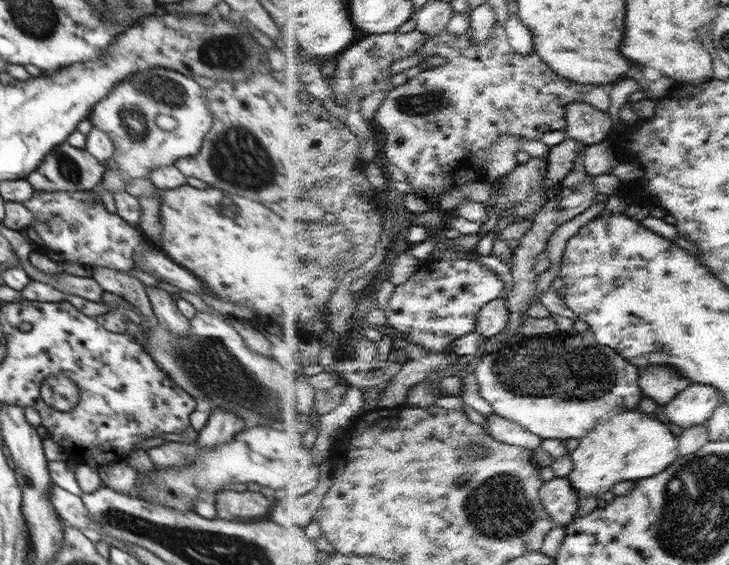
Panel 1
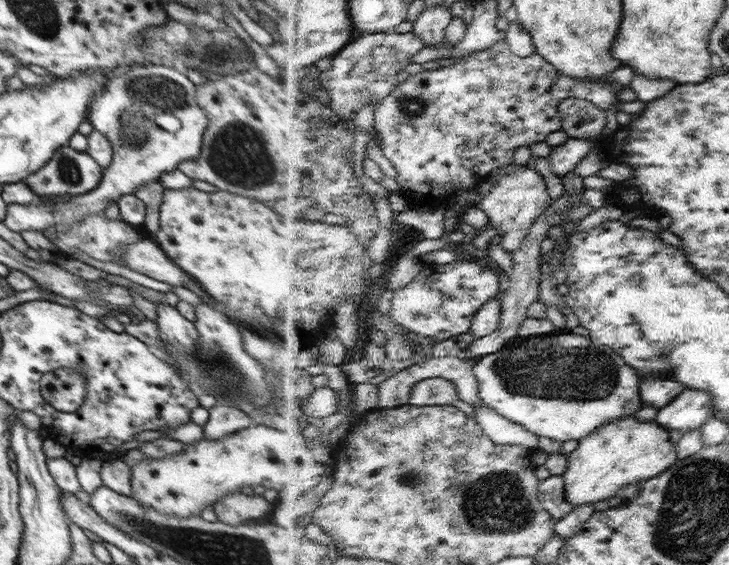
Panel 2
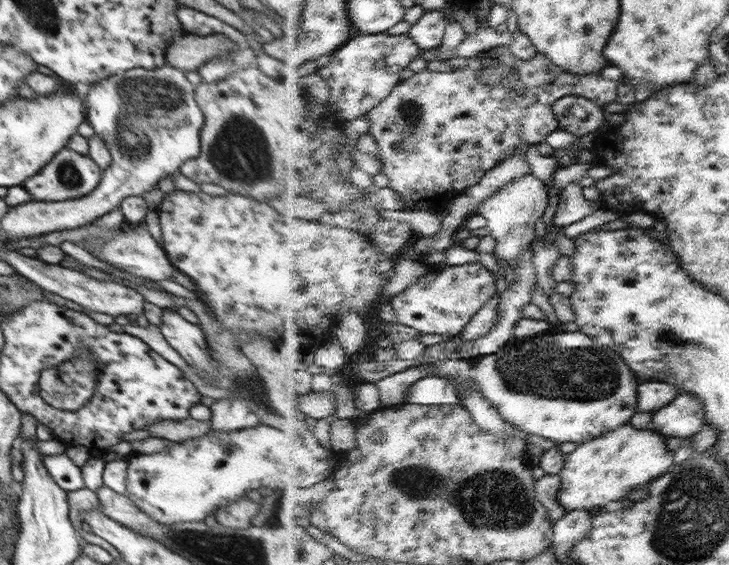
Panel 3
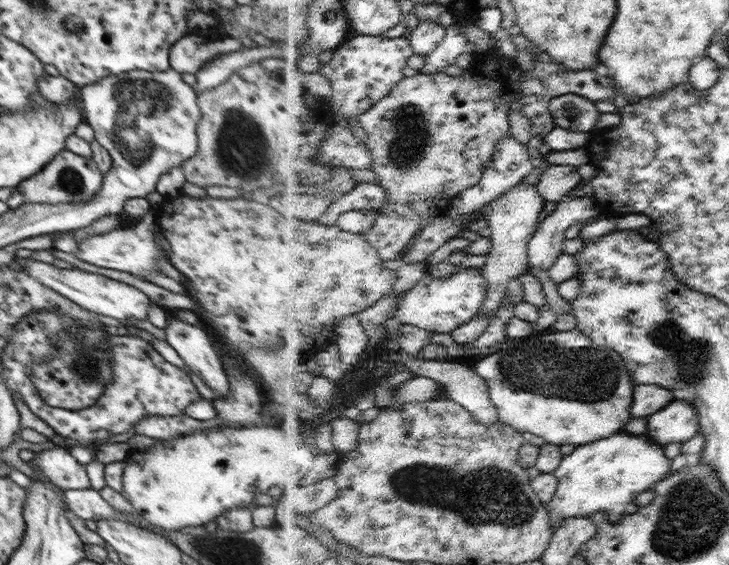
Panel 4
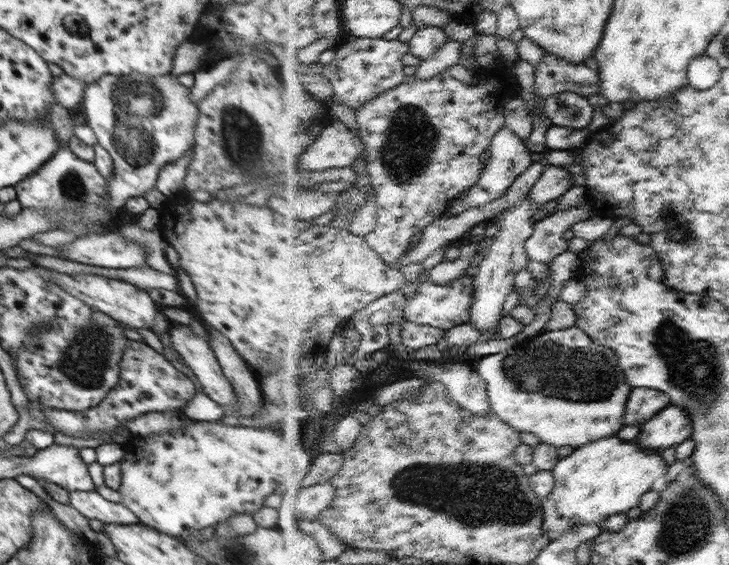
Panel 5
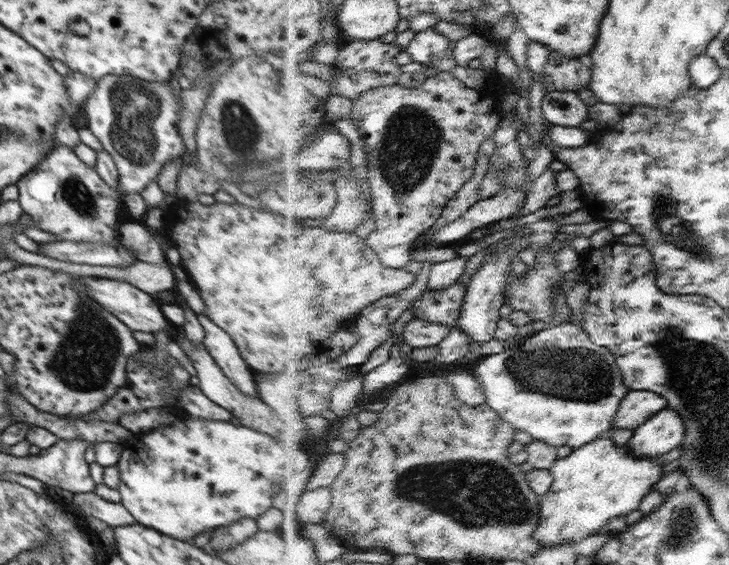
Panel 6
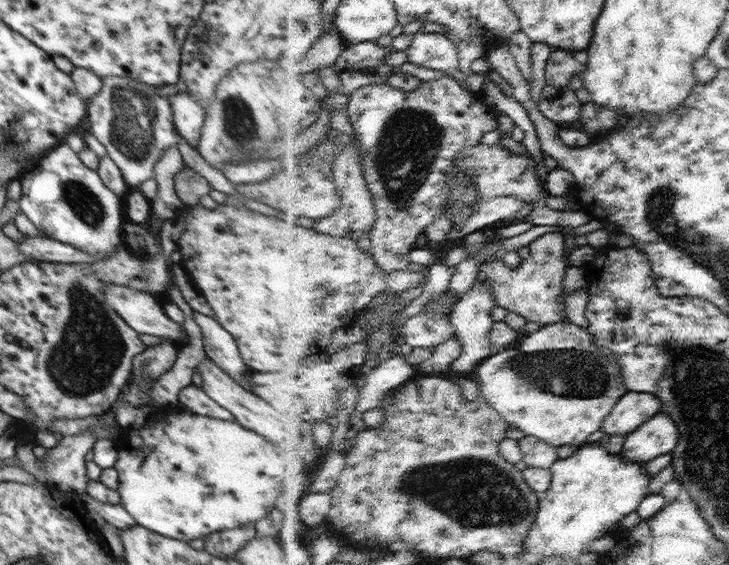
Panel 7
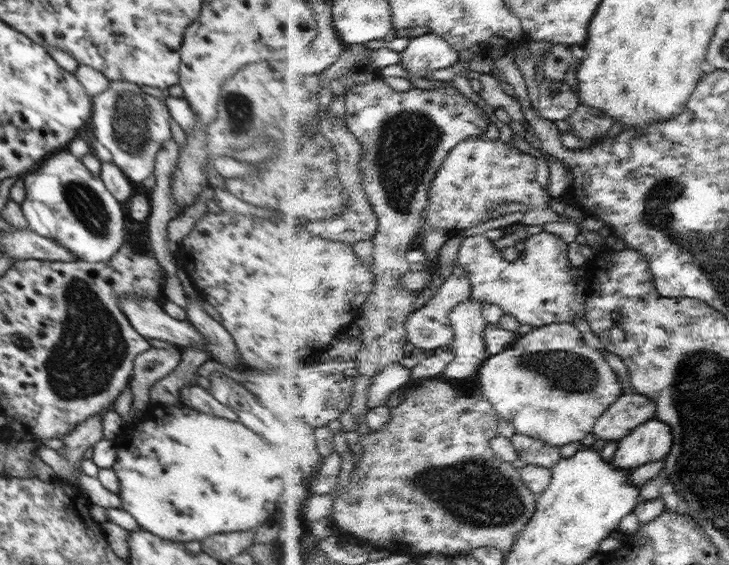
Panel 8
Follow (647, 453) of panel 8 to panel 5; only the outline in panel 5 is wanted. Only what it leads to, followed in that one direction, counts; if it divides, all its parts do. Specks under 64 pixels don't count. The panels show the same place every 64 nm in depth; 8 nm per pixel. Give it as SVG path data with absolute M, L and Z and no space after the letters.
M670 405L642 426L637 437L643 448L663 452L677 447L693 435L694 423L689 412L678 405Z

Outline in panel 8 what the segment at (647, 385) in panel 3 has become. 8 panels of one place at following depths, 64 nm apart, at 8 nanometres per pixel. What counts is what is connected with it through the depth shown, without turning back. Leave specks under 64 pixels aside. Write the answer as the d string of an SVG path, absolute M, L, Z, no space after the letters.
M643 393L625 394L612 408L604 413L593 434L598 444L621 441L639 426L657 416L658 404Z

